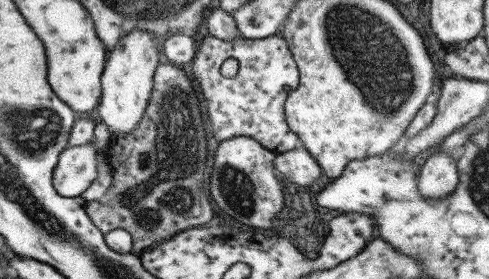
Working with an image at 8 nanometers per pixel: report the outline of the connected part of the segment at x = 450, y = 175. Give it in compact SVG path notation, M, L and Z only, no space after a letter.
M434 152L423 162L417 174L417 193L425 199L441 199L459 183L457 156Z

